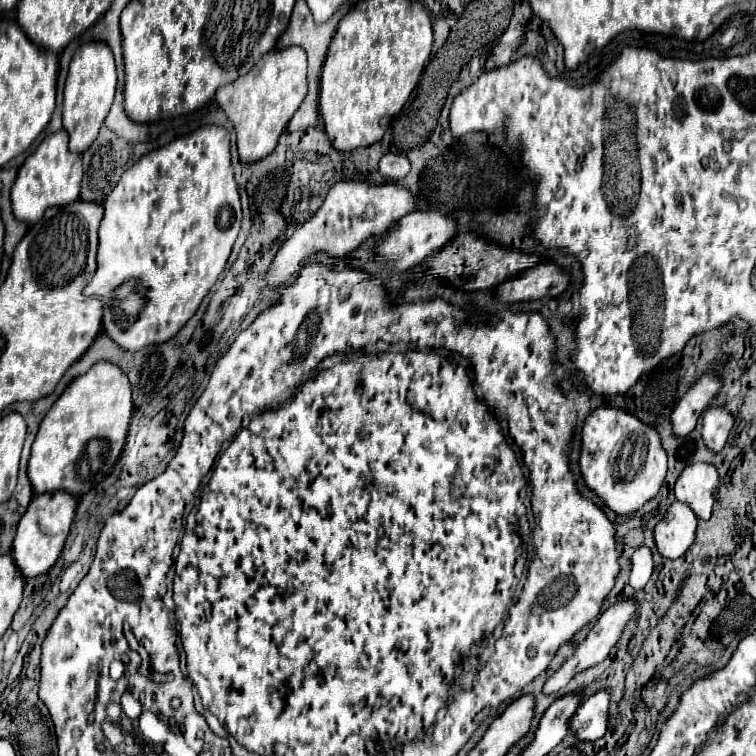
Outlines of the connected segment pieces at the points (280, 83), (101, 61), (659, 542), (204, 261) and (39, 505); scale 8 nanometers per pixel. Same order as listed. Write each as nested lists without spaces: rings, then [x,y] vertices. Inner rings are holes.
[[[301,47],[273,49],[249,75],[217,89],[215,99],[219,107],[225,111],[229,121],[237,133],[239,159],[243,163],[253,163],[267,157],[275,145],[279,135],[285,131],[293,113],[299,109],[299,103],[307,95],[307,59]]]
[[[91,41],[81,45],[69,65],[69,75],[63,89],[63,129],[69,133],[69,151],[83,153],[95,139],[109,113],[117,85],[113,53],[105,43]]]
[[[675,501],[653,529],[657,553],[669,561],[679,559],[691,547],[695,529],[697,517],[693,515],[693,511],[687,505]]]
[[[203,125],[197,131],[177,137],[175,141],[171,141],[165,147],[159,147],[147,155],[143,155],[135,165],[129,167],[129,171],[125,171],[125,175],[119,179],[117,187],[111,191],[111,195],[105,199],[103,203],[105,207],[105,217],[103,223],[99,227],[99,251],[97,251],[97,273],[91,279],[91,283],[85,287],[85,295],[95,295],[103,301],[103,329],[105,333],[123,349],[127,351],[139,351],[147,345],[153,343],[163,343],[169,341],[197,311],[197,307],[201,305],[203,297],[209,293],[209,289],[215,285],[219,273],[223,271],[229,253],[233,249],[233,243],[237,239],[239,233],[239,193],[237,193],[237,183],[233,179],[233,169],[231,169],[231,157],[229,157],[229,133],[225,127],[219,125]],[[131,293],[133,299],[139,299],[139,311],[133,313],[133,303],[131,303]]]
[[[51,491],[45,495],[35,495],[17,525],[17,537],[13,541],[13,561],[23,573],[23,577],[37,577],[47,573],[59,559],[69,527],[77,509],[77,499],[67,491]]]

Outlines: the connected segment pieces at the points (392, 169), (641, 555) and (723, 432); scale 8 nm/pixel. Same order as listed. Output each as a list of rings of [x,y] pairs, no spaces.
[[[385,153],[383,159],[379,161],[379,167],[377,167],[377,173],[383,177],[383,179],[397,179],[401,181],[407,173],[409,173],[409,159],[401,153]]]
[[[645,545],[638,547],[631,557],[631,575],[629,575],[629,587],[631,597],[635,597],[649,581],[653,573],[653,554]]]
[[[709,405],[703,415],[703,427],[701,427],[703,445],[711,453],[719,453],[725,447],[725,441],[729,437],[733,423],[735,423],[735,419],[725,409]]]

